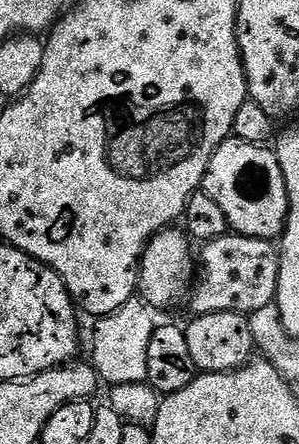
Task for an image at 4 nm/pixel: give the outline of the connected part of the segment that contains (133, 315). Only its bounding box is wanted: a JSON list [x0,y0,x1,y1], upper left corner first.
[92,297,156,386]

